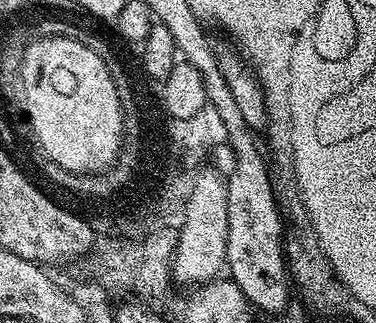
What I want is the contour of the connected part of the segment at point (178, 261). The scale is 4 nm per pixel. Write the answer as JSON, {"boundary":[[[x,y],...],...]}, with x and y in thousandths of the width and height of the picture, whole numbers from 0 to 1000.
{"boundary":[[[532,557],[521,607],[511,607],[511,644],[500,644],[500,706],[489,706],[489,743],[473,731],[463,743],[463,789],[452,805],[452,854],[460,870],[529,885],[577,864],[598,839],[606,721],[604,610],[604,567],[574,570],[574,557]]]}

